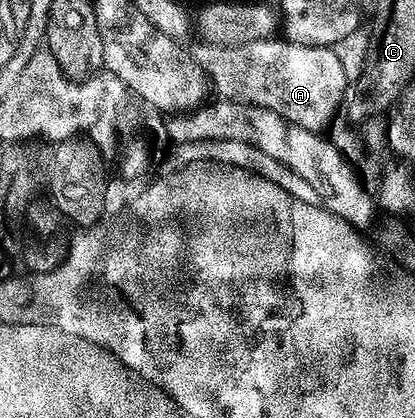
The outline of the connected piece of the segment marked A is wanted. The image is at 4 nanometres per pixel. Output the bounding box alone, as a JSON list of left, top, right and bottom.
[192,38,351,133]

